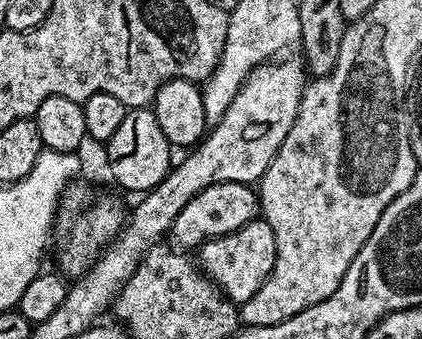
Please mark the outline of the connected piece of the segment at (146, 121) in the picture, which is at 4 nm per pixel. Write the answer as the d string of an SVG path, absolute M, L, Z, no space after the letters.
M152 108L130 109L126 112L123 123L119 123L115 135L104 146L105 157L109 160L109 173L125 189L134 189L137 195L151 190L164 179L171 168L169 152L171 146L159 119L155 119Z

